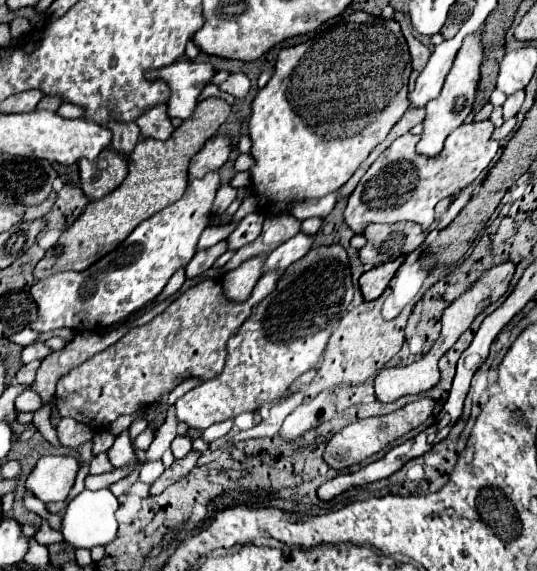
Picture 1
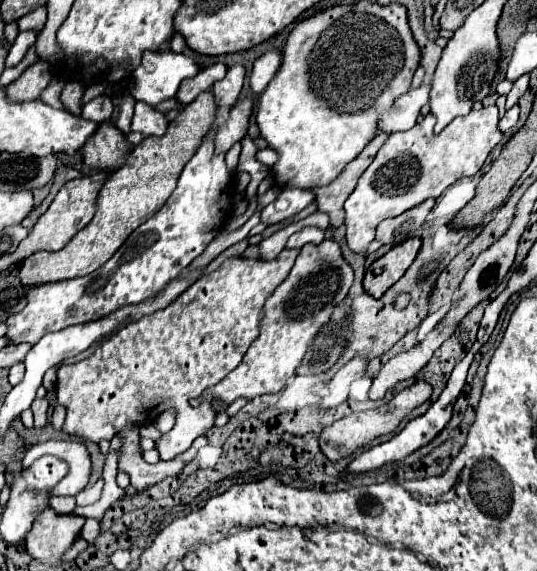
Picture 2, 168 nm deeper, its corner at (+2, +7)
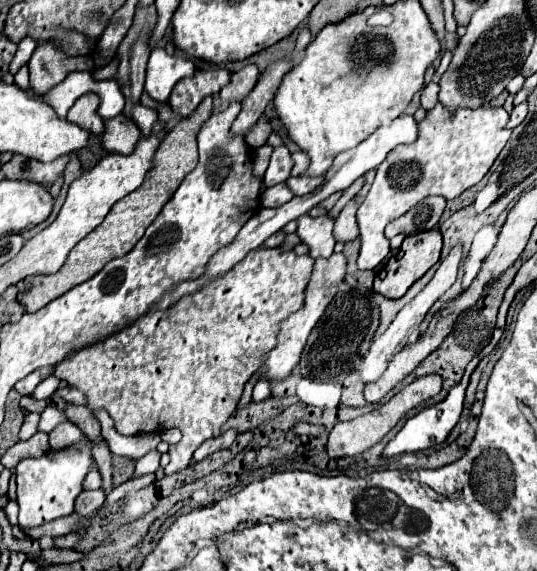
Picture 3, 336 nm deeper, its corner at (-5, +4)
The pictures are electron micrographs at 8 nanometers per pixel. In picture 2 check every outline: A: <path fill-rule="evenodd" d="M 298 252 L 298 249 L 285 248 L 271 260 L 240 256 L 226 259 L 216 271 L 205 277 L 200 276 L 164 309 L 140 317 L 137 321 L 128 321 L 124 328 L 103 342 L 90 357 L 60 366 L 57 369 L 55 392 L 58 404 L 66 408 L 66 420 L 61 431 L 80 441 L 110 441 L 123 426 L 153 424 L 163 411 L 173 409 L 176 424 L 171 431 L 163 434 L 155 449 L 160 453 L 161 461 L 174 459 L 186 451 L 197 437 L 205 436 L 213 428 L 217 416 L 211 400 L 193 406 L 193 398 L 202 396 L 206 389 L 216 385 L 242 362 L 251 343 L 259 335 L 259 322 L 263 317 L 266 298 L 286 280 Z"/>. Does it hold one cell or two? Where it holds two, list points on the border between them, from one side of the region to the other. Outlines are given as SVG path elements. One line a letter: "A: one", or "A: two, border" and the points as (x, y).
A: one

